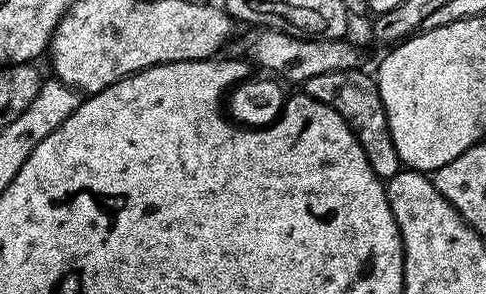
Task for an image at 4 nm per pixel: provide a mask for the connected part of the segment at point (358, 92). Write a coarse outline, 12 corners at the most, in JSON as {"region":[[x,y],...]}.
{"region":[[359,68],[304,84],[352,128],[372,172],[404,167],[378,83]]}

